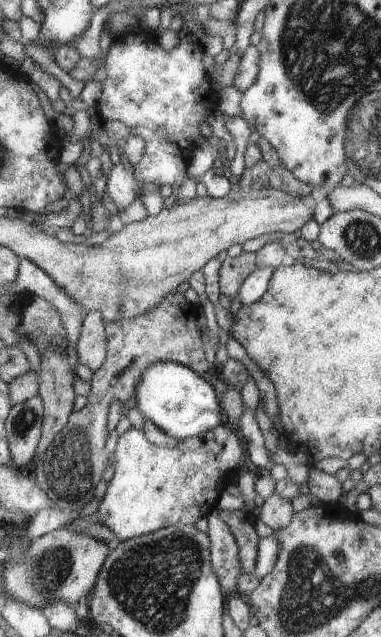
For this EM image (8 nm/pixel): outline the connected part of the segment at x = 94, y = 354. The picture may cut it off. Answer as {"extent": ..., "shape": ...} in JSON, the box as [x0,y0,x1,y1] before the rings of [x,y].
{"extent":[76,312,107,371],"shape":[[[90,312],[82,320],[81,332],[76,342],[76,353],[82,365],[96,371],[107,354],[106,322],[101,312]]]}

